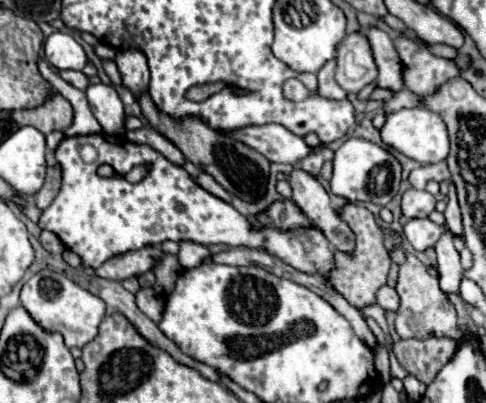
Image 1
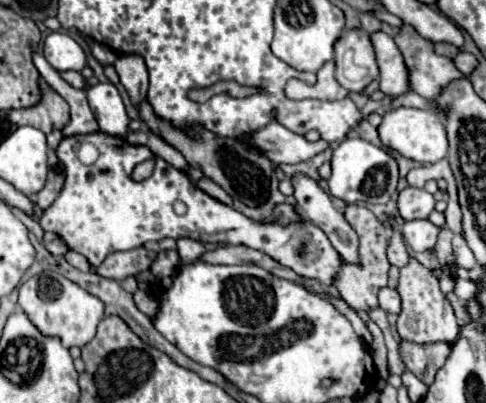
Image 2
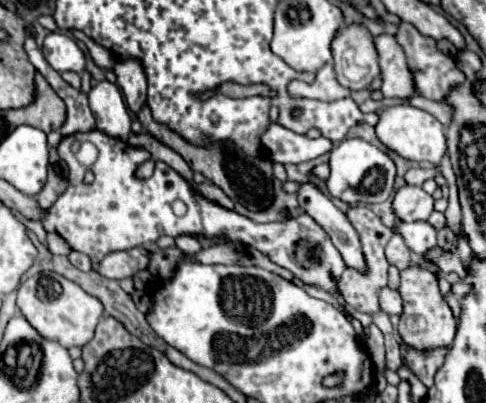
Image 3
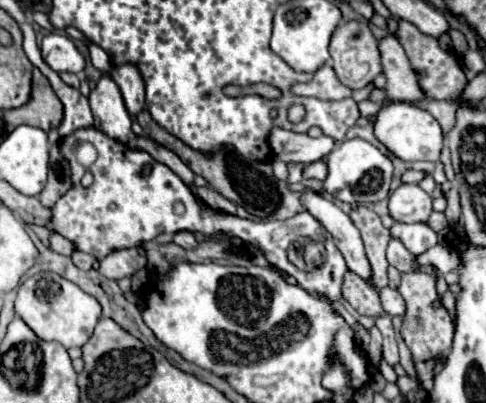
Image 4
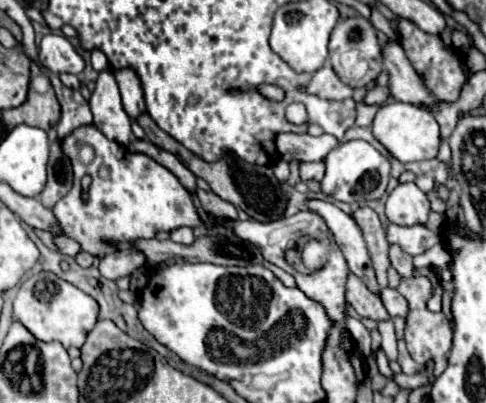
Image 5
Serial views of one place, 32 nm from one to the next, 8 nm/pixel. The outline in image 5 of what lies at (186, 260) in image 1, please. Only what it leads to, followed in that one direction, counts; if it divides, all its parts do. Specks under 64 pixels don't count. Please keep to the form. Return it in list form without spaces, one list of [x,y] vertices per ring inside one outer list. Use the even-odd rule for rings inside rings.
[[[178,228],[176,232],[170,232],[170,238],[178,244],[184,244],[184,246],[194,244],[194,234],[192,234],[190,228]]]

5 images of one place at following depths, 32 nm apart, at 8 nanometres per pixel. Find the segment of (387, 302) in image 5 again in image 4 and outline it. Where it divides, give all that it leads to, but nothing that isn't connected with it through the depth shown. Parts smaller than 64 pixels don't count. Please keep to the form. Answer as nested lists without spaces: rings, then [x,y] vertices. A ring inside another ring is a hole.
[[[382,288],[380,290],[380,302],[388,316],[402,316],[404,314],[404,298],[398,294],[398,290]]]

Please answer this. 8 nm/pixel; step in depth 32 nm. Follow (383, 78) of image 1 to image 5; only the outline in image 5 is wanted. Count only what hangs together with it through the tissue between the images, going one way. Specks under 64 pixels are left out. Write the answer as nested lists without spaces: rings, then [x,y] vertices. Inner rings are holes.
[[[388,40],[382,46],[382,54],[384,70],[388,72],[388,90],[394,100],[418,106],[430,106],[436,102],[436,98],[424,88],[420,76],[416,74],[402,46],[396,40]]]

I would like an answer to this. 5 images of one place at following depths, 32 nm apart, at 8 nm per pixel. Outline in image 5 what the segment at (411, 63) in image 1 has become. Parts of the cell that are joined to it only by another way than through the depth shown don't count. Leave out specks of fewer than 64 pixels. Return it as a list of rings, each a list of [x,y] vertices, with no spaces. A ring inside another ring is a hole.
[[[400,20],[398,24],[398,34],[400,34],[400,44],[408,56],[408,60],[412,62],[414,70],[420,74],[424,86],[432,92],[434,98],[438,100],[446,100],[446,102],[454,102],[460,96],[460,90],[466,82],[466,68],[464,68],[464,60],[452,50],[446,48],[440,40],[440,36],[432,36],[422,32],[416,24],[412,24],[410,20]]]

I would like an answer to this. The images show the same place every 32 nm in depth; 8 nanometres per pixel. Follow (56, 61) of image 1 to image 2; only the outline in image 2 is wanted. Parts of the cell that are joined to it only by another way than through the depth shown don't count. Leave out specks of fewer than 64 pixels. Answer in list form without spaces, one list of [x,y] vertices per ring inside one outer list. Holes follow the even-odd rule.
[[[52,32],[44,40],[44,58],[58,70],[82,70],[86,66],[86,56],[80,44],[70,36],[62,32]]]

